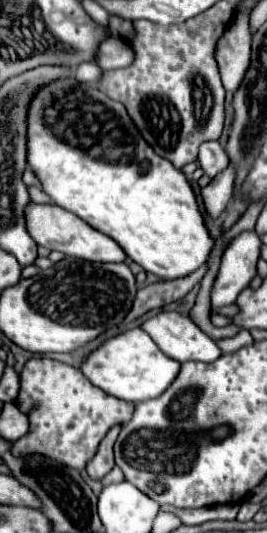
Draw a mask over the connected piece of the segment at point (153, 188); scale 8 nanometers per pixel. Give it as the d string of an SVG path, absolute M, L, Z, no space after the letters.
M76 77L56 79L34 93L26 123L26 163L42 183L42 191L56 205L112 237L134 263L160 279L190 275L206 263L214 243L204 227L190 183L180 169L156 155L142 139L122 103L112 101L90 83L76 81Z

